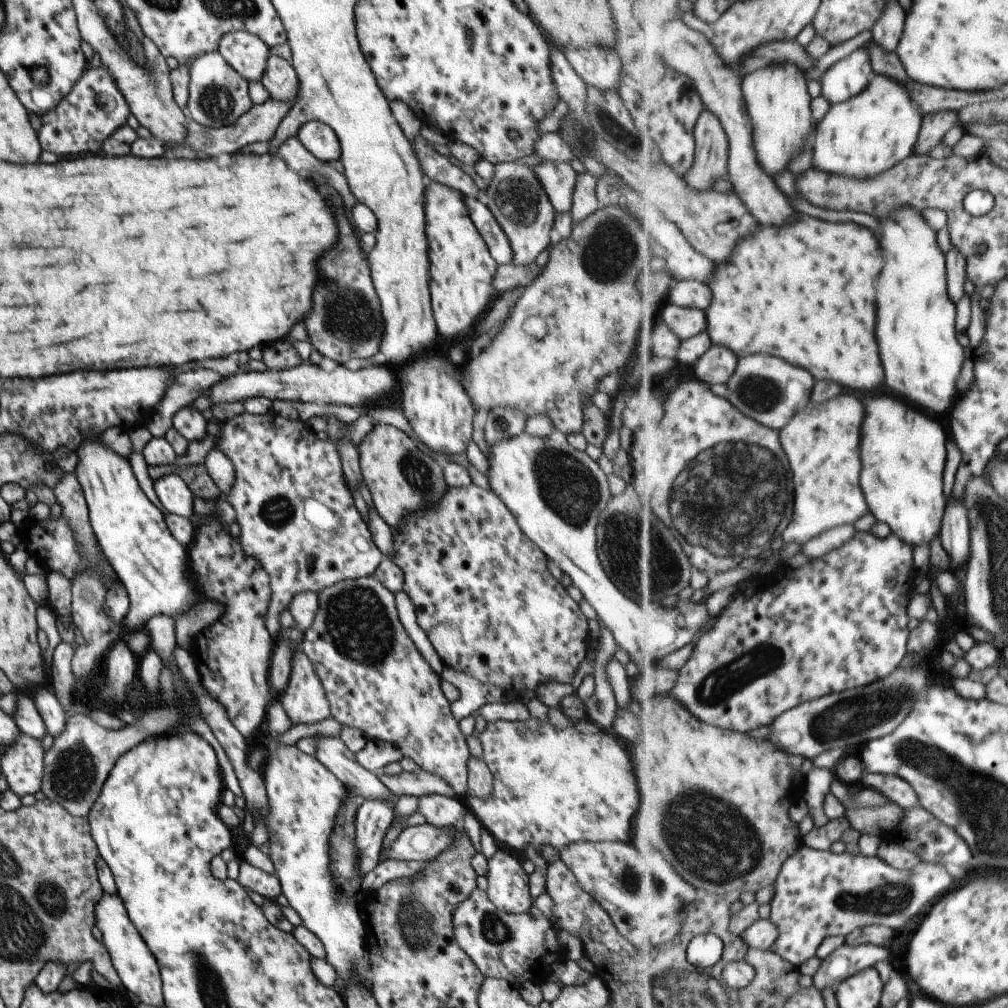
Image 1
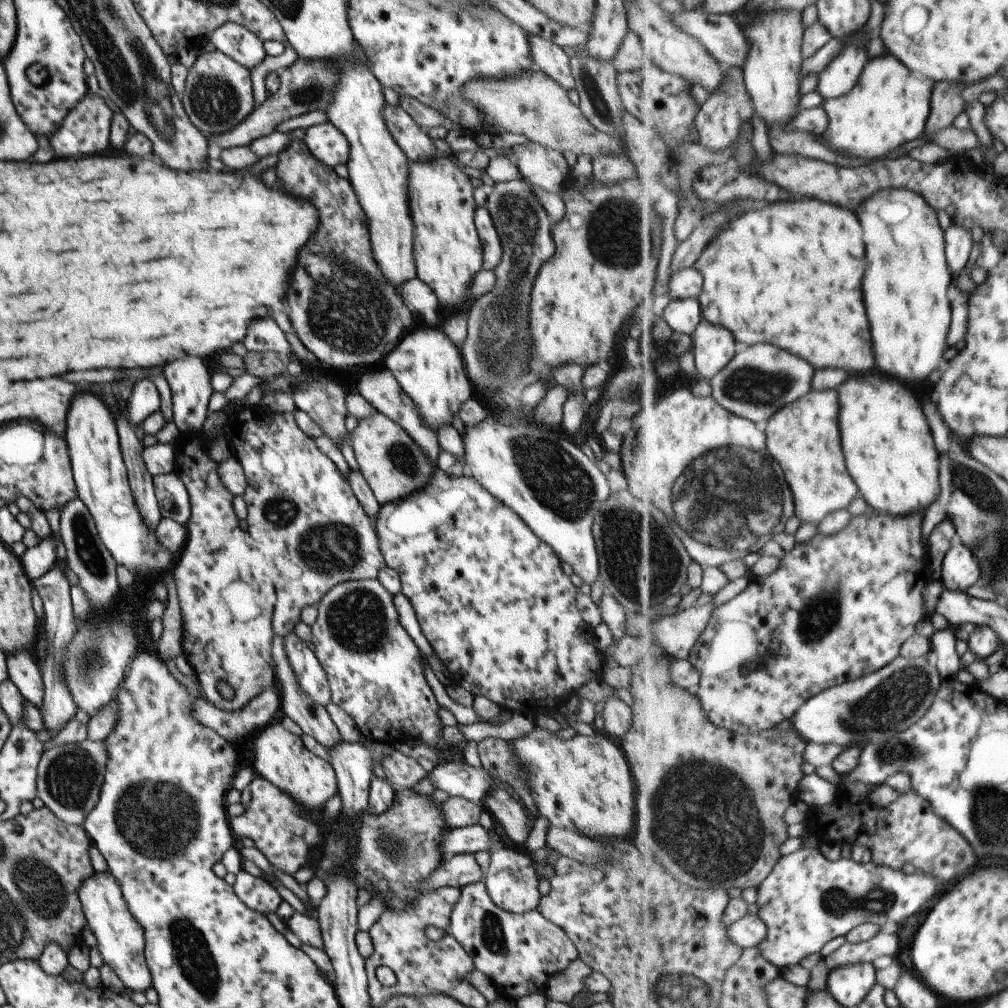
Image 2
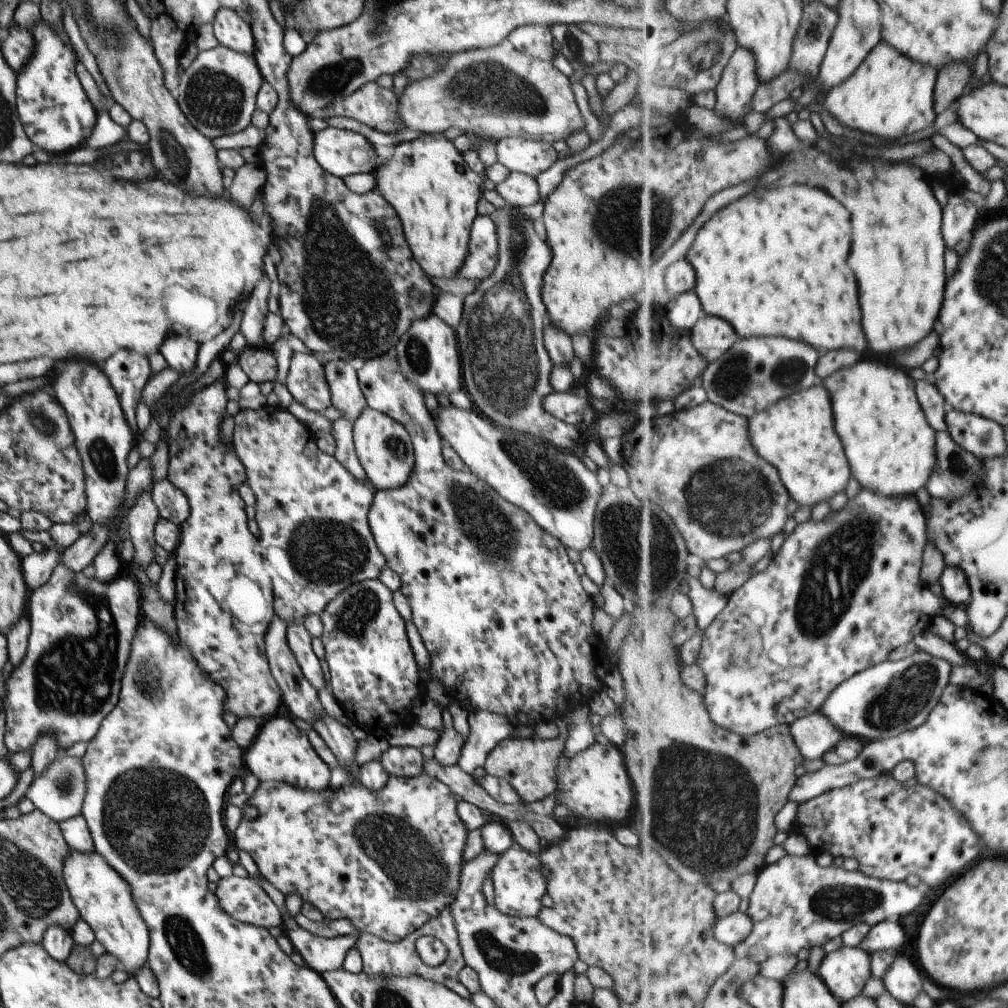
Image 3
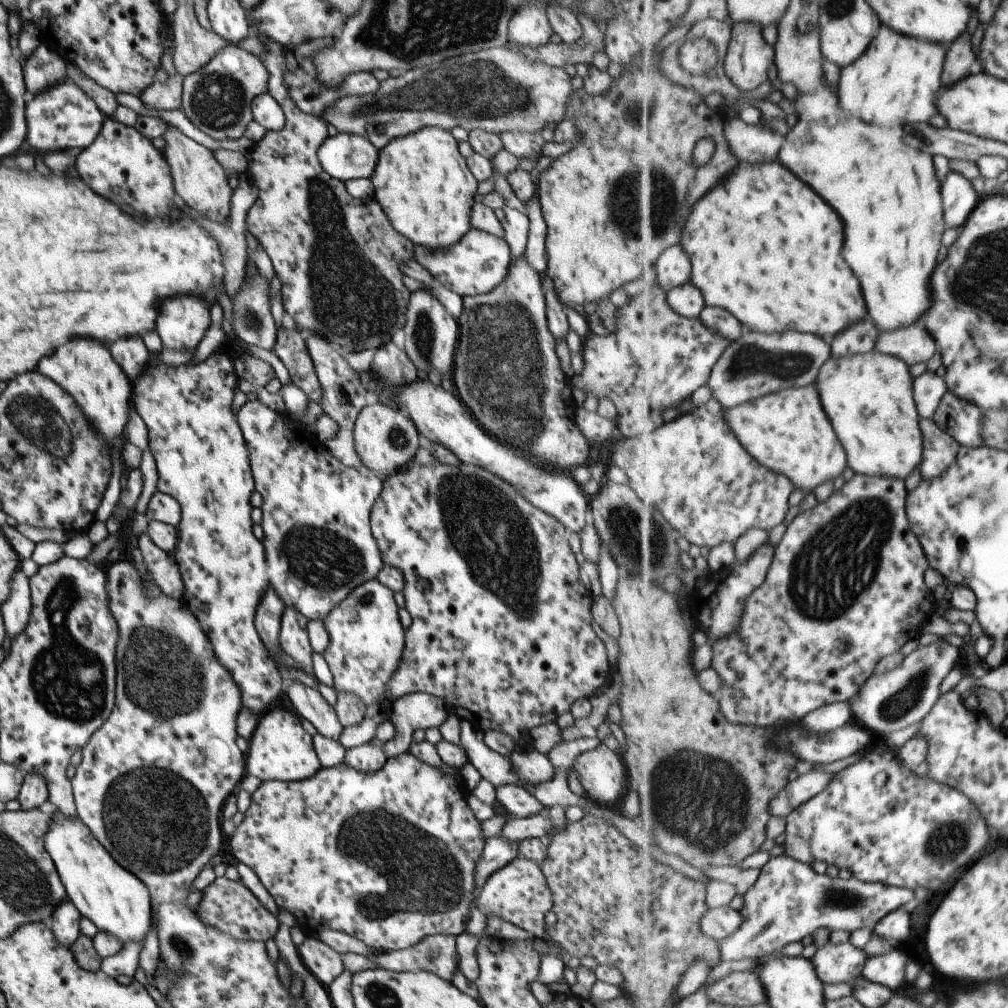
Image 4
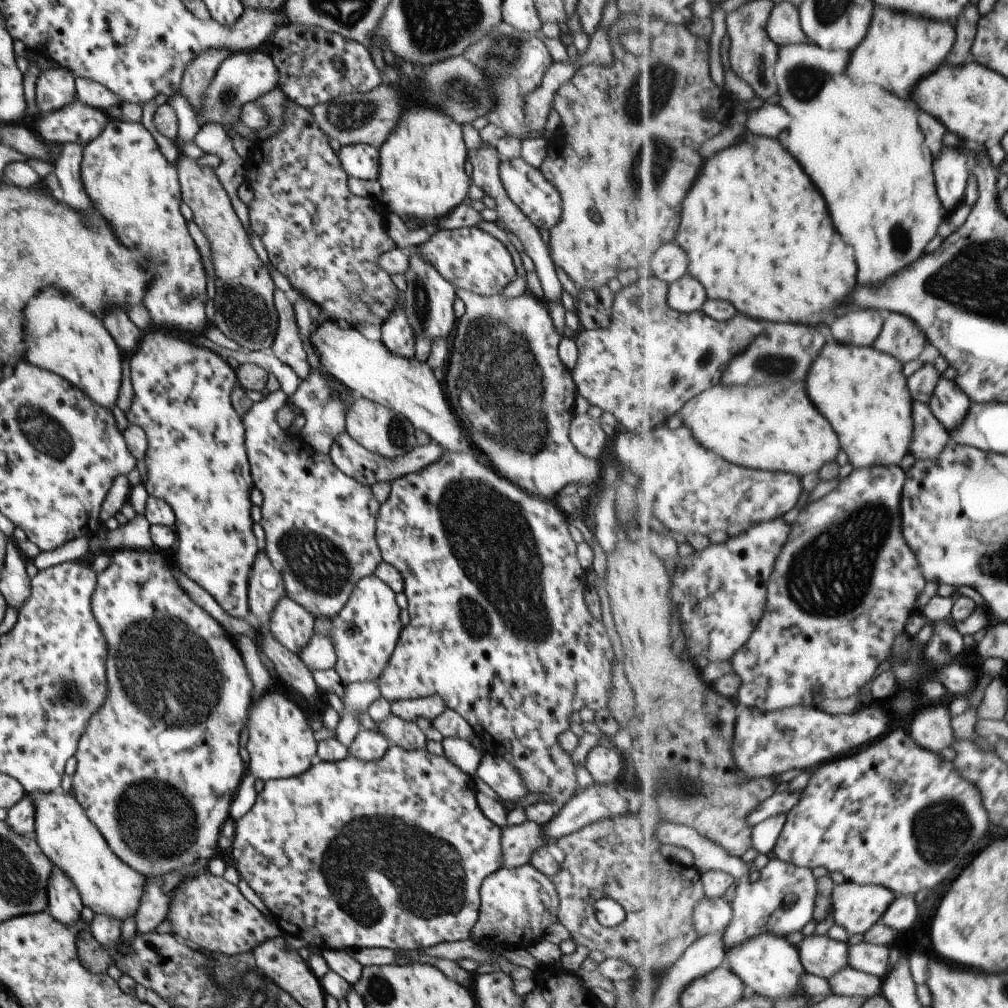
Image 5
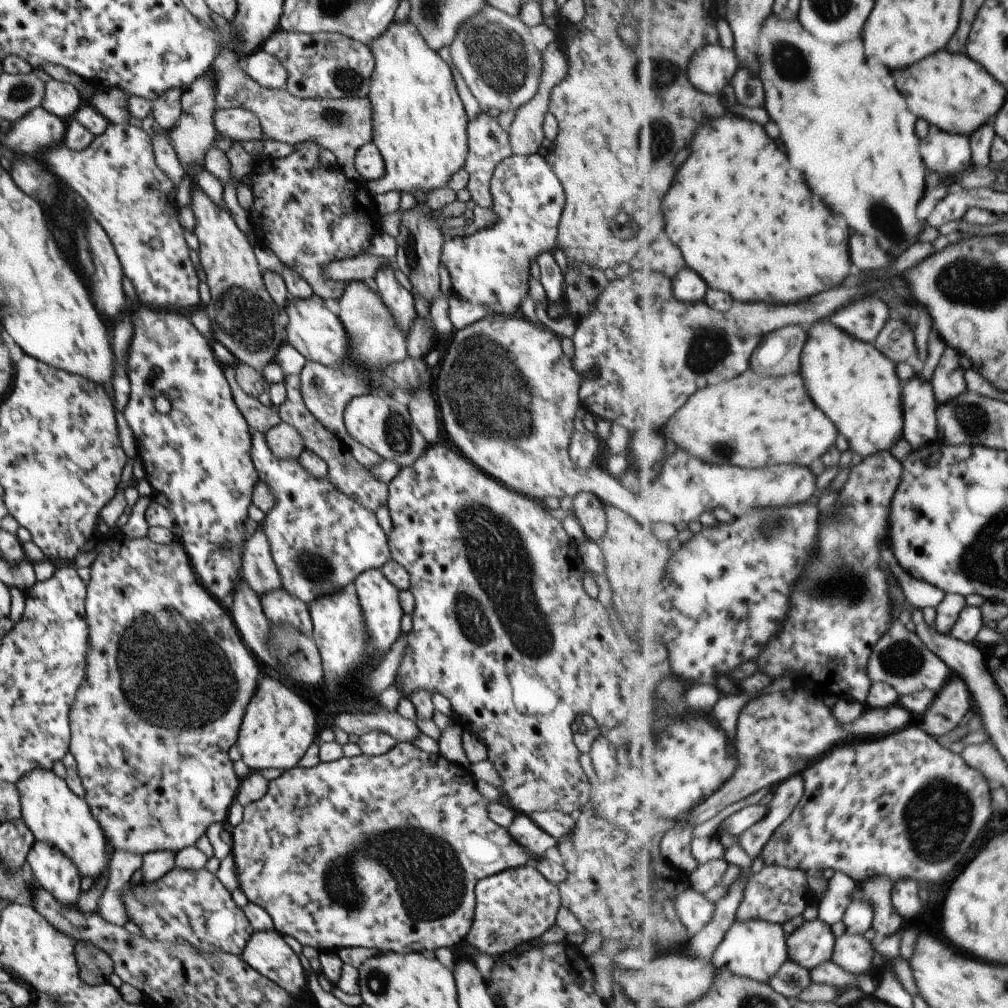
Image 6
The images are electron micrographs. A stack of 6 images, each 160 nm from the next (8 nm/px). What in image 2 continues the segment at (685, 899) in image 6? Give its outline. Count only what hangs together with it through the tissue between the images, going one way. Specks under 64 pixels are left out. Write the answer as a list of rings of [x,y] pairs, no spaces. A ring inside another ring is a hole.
[[[747,913],[741,920],[728,926],[728,935],[737,946],[752,949],[767,938],[768,926],[761,917]]]

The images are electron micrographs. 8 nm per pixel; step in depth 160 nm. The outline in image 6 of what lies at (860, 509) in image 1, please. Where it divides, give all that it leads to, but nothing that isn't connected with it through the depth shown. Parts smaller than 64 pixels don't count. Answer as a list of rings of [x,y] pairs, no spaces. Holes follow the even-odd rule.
[[[753,370],[745,372],[745,376],[737,376],[733,380],[725,380],[711,388],[703,388],[688,400],[671,420],[664,426],[663,435],[669,442],[689,454],[709,462],[709,464],[735,464],[745,468],[765,468],[767,464],[801,464],[811,466],[813,460],[822,456],[837,442],[837,426],[821,412],[805,390],[805,382],[799,374],[779,376],[779,378],[763,378],[753,374]]]

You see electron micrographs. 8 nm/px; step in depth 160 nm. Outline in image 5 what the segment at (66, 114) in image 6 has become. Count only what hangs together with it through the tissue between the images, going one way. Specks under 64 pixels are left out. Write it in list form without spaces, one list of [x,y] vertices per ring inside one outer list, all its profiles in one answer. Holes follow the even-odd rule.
[[[57,66],[38,73],[34,84],[35,102],[41,114],[70,105],[76,98],[74,78],[63,67]]]

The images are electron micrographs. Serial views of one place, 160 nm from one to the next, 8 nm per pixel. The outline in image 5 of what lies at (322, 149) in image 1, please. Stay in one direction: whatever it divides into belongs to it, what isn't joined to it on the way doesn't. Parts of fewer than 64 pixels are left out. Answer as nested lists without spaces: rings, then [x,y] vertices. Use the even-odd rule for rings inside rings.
[[[365,143],[341,147],[335,153],[347,176],[366,181],[378,175],[378,149]]]

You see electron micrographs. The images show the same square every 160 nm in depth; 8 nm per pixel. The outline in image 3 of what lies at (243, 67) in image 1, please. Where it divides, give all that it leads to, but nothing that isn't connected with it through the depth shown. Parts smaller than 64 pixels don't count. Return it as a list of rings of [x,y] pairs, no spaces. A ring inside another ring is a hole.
[[[219,8],[211,23],[219,45],[252,57],[254,40],[250,24],[243,16],[228,8]]]

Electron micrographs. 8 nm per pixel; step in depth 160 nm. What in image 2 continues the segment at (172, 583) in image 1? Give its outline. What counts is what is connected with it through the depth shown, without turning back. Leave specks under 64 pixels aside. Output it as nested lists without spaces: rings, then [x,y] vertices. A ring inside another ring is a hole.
[[[95,390],[73,396],[66,414],[63,439],[67,445],[76,496],[89,511],[99,538],[117,566],[125,567],[131,574],[157,576],[159,580],[162,572],[169,572],[167,566],[171,553],[156,539],[154,529],[149,529],[140,516],[128,487],[114,416],[93,392]]]

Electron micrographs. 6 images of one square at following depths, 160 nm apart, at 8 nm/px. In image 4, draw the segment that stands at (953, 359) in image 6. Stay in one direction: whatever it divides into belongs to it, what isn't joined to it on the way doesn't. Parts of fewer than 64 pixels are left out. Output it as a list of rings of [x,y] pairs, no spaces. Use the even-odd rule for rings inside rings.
[[[948,391],[933,420],[942,430],[951,434],[960,446],[983,448],[987,447],[984,438],[985,417],[985,412],[975,404],[969,404]]]

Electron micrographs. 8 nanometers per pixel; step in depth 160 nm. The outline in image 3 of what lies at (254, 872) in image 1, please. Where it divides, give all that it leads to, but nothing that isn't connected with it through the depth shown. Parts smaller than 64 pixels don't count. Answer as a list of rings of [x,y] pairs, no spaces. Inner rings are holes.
[[[233,874],[228,877],[220,877],[216,882],[213,894],[216,896],[220,909],[237,922],[267,930],[273,926],[282,927],[279,910],[275,904],[269,899],[265,891],[248,877],[236,877]]]

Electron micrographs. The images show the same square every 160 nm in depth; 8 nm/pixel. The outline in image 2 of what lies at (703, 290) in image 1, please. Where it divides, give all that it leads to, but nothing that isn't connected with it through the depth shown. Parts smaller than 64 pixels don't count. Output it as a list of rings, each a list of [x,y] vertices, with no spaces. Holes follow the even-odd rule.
[[[696,266],[677,271],[669,277],[670,283],[665,288],[664,300],[698,300],[701,291],[704,290],[704,276]]]

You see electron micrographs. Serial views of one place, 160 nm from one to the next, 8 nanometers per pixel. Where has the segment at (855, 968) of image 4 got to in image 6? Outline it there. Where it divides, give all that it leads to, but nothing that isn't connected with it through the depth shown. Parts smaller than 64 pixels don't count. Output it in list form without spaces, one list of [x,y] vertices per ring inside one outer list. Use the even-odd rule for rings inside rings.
[[[823,919],[805,921],[788,935],[788,951],[791,959],[807,970],[832,960],[836,938],[831,925]]]

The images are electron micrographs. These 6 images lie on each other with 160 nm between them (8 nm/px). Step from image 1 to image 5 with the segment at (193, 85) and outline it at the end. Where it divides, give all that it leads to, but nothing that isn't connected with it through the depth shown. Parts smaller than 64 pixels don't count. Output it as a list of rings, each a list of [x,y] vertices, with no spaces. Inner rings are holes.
[[[261,49],[253,51],[239,51],[227,54],[217,67],[213,78],[206,86],[202,97],[202,108],[200,109],[199,122],[221,123],[224,130],[231,138],[231,146],[239,158],[247,158],[250,142],[241,135],[235,134],[230,129],[230,123],[238,120],[239,109],[248,102],[257,100],[261,95],[277,87],[278,74],[273,61]]]

